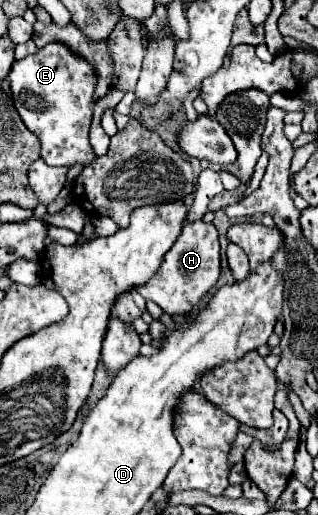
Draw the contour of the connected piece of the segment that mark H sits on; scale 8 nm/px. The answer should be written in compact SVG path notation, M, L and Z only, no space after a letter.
M196 219L194 223L186 223L180 237L176 239L174 247L164 255L164 261L158 273L142 283L138 291L144 299L154 301L164 313L170 315L186 315L198 307L198 301L214 287L220 277L220 243L218 243L218 229L212 223L204 223Z

